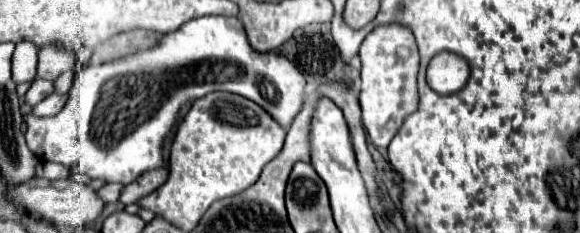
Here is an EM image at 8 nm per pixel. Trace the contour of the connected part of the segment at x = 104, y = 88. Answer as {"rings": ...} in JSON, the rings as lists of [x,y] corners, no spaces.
{"rings":[[[203,16],[183,24],[179,30],[167,34],[155,48],[127,56],[123,60],[87,66],[75,72],[73,86],[69,90],[69,100],[63,110],[51,118],[37,118],[33,114],[25,116],[27,122],[27,144],[31,152],[47,162],[59,162],[71,172],[85,172],[89,178],[101,178],[105,182],[129,182],[129,172],[133,180],[147,170],[163,166],[163,142],[173,130],[179,110],[213,90],[225,90],[245,96],[269,112],[281,128],[289,128],[293,118],[303,108],[305,96],[305,76],[279,54],[261,54],[251,50],[245,30],[237,18],[227,16]]]}

